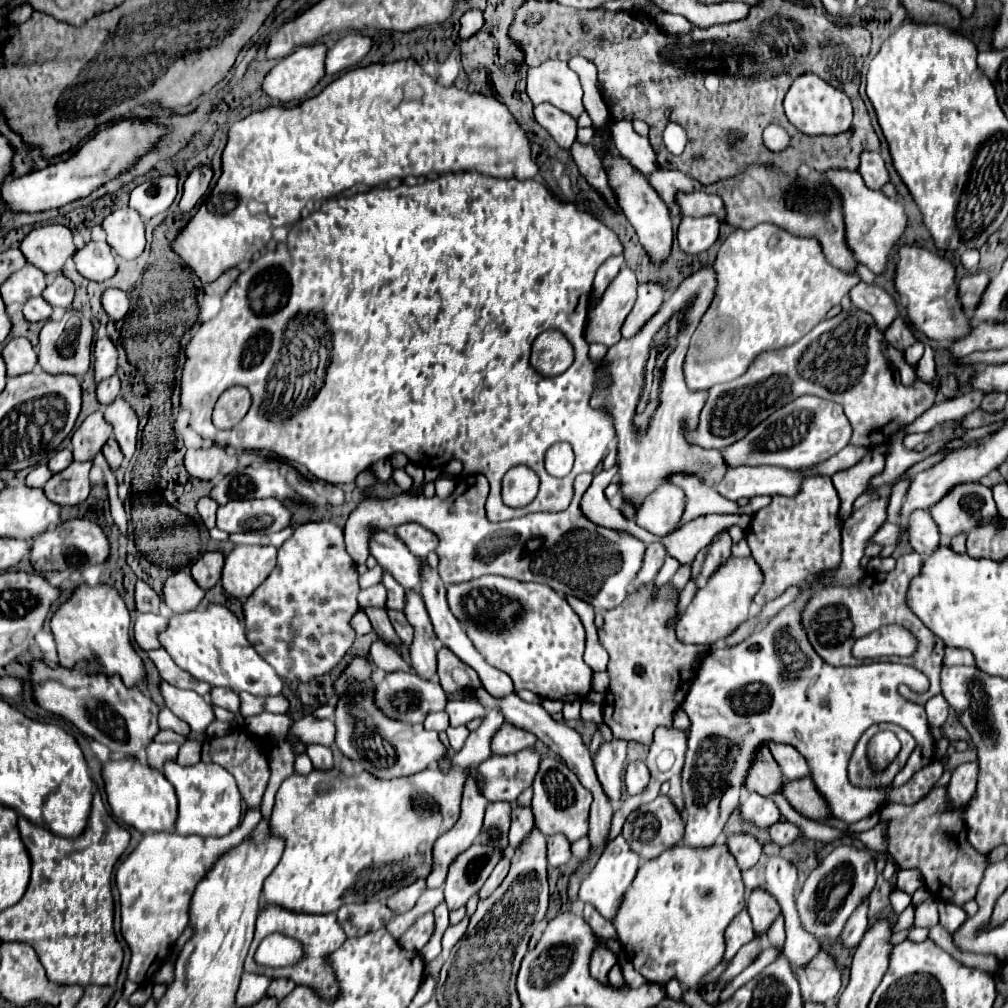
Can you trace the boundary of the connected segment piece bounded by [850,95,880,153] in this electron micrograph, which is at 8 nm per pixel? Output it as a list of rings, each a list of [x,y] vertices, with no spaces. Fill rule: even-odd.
[[[850,95],[852,103],[856,103],[854,107],[854,115],[856,115],[856,127],[850,127],[852,129],[852,151],[878,151],[880,149],[880,141],[878,141],[878,135],[874,133],[872,125],[870,125],[870,115],[868,115],[868,109],[862,101],[860,95]]]

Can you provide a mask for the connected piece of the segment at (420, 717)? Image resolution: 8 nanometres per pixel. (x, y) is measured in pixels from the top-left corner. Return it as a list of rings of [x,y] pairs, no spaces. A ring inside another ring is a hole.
[[[394,671],[384,675],[382,681],[374,685],[374,703],[388,715],[388,719],[396,719],[402,723],[424,723],[428,713],[442,711],[446,707],[446,693],[442,691],[440,683],[420,679],[416,673],[404,673],[404,671]]]

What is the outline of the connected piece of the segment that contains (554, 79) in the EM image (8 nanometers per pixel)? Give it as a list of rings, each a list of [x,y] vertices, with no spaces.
[[[544,61],[538,67],[530,67],[526,77],[526,93],[534,107],[546,101],[574,119],[584,113],[582,87],[578,75],[568,67],[568,61]]]

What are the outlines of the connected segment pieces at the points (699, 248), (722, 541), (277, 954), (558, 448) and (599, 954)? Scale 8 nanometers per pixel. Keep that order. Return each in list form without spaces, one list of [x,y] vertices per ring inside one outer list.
[[[714,215],[706,217],[684,217],[678,227],[678,243],[686,255],[700,255],[714,245],[718,239],[718,219]]]
[[[722,531],[720,537],[708,547],[708,553],[706,553],[706,559],[704,559],[704,567],[702,567],[704,581],[730,557],[730,547],[732,547],[730,533]]]
[[[270,935],[260,943],[254,959],[260,965],[283,967],[294,965],[302,959],[302,955],[304,952],[298,941],[284,935]]]
[[[556,443],[546,451],[546,471],[554,477],[566,477],[574,464],[574,452],[568,443]]]
[[[598,947],[592,953],[592,961],[590,961],[590,973],[594,979],[598,979],[600,983],[608,985],[608,971],[612,969],[612,965],[616,965],[616,955],[612,951],[608,951],[606,947]]]

